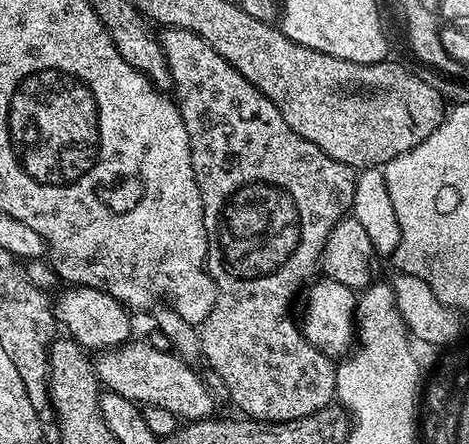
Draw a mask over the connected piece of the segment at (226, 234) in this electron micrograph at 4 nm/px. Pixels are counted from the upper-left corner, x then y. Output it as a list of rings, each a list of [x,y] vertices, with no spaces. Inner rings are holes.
[[[164,28],[159,31],[158,37],[170,68],[174,98],[179,105],[182,120],[186,124],[186,132],[190,136],[194,176],[198,180],[198,188],[202,196],[204,227],[208,237],[208,275],[212,277],[216,285],[214,308],[210,312],[210,316],[206,316],[206,320],[201,322],[198,327],[203,361],[208,361],[209,368],[220,377],[220,382],[228,389],[233,404],[244,413],[241,415],[258,422],[285,422],[286,420],[298,420],[302,416],[310,416],[314,412],[333,405],[336,398],[337,363],[333,359],[327,358],[322,352],[318,352],[305,340],[297,319],[295,322],[294,319],[288,318],[288,309],[291,308],[292,297],[299,292],[300,285],[302,285],[302,290],[305,283],[317,273],[320,253],[324,251],[324,245],[330,232],[351,211],[357,171],[353,167],[326,156],[326,152],[322,152],[322,148],[318,148],[314,144],[310,144],[310,140],[298,136],[298,132],[294,132],[294,128],[290,128],[290,124],[286,124],[286,120],[282,120],[282,112],[278,112],[278,108],[273,102],[261,90],[255,90],[225,58],[218,56],[218,52],[214,52],[214,48],[208,46],[206,40],[202,40],[202,36],[188,30]]]

